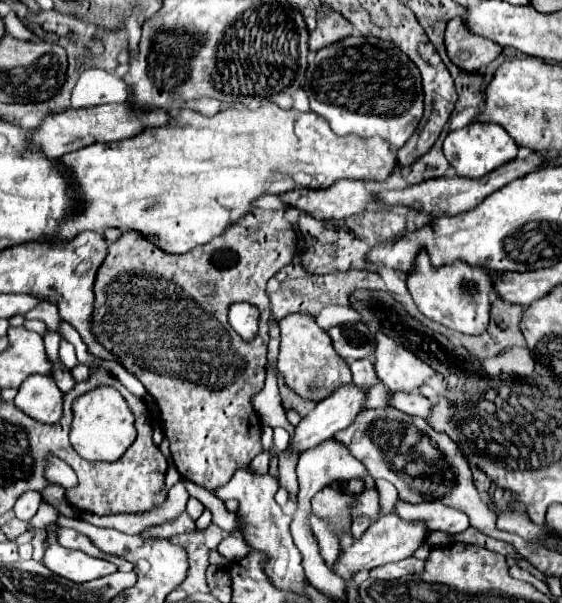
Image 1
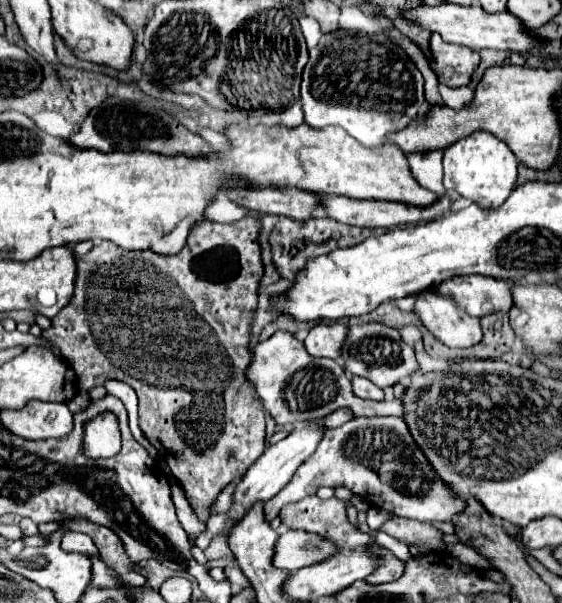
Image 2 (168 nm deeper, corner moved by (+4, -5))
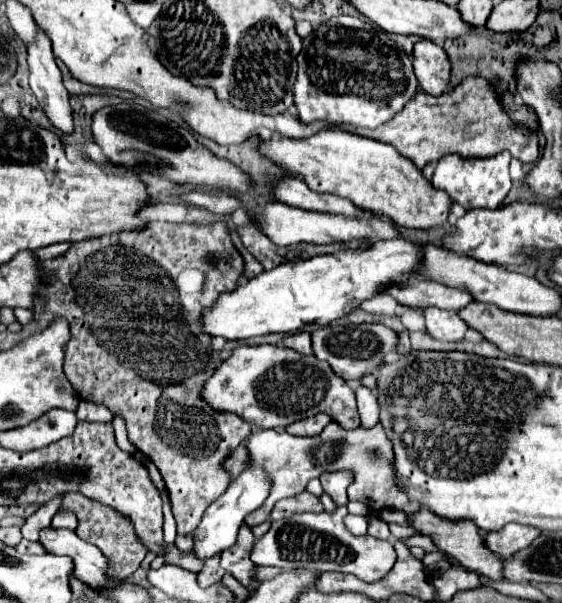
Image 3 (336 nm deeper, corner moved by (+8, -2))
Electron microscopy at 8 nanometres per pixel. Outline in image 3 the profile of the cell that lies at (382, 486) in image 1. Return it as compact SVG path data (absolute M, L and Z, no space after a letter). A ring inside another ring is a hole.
M337 506L337 511L333 515L329 515L325 511L323 513L299 513L289 519L273 521L271 529L261 539L257 539L257 543L251 551L251 561L259 567L275 567L281 571L289 571L289 569L341 571L341 573L351 573L363 581L383 579L389 573L389 569L393 569L393 565L397 561L394 547L389 541L380 540L367 534L357 537L353 533L349 533L349 529L345 527L343 522L347 514L347 506Z

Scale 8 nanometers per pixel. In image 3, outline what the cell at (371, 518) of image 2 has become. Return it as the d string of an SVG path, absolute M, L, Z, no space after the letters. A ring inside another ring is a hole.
M347 515L347 517L345 517L345 525L351 529L351 533L363 535L363 533L367 531L367 517L361 517L361 515Z

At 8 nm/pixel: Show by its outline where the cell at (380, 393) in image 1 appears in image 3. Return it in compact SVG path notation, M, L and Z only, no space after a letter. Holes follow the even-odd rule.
M317 413L315 417L309 417L309 419L301 419L297 423L291 423L285 431L291 433L291 435L317 435L331 421L333 419L327 413Z

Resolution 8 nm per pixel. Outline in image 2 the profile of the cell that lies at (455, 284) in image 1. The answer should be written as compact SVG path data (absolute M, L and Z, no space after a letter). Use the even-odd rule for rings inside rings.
M425 290L417 296L415 314L445 346L469 348L483 338L479 318L471 318L467 312L459 310L451 298L437 296L433 290Z

